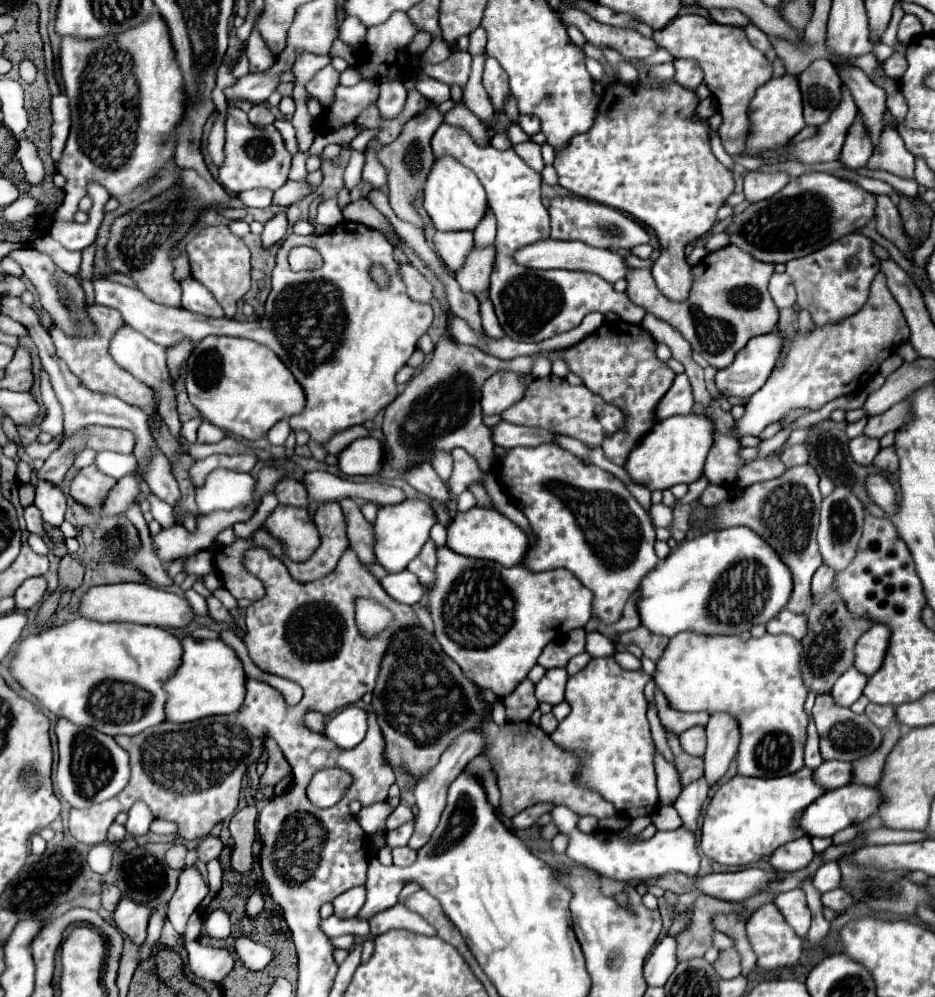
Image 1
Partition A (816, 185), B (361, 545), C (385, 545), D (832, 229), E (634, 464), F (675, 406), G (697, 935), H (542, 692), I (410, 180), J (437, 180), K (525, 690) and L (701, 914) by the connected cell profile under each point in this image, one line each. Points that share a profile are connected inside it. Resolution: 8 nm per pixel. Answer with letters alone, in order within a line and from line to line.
A D
B
C
E
F
G L
H
I
J
K

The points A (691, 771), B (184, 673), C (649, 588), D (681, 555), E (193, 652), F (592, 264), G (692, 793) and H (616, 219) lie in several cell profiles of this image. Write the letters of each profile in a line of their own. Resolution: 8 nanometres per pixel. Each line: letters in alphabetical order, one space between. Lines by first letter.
A
B E
C D
F
G
H

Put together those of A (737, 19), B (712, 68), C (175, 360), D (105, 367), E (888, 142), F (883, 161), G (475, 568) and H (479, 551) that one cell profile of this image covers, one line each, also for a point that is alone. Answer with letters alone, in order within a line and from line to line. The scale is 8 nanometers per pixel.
A
B
C
D
E F
G
H

